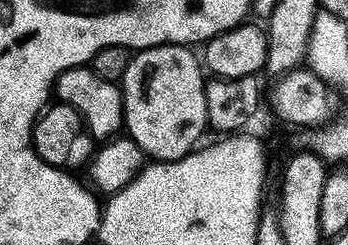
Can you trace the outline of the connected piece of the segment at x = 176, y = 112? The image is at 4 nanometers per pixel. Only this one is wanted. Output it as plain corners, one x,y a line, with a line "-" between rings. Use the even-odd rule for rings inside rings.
186,46
138,51
122,78
126,131
146,157
156,163
183,160
194,152
197,142
208,131
207,76
200,57
193,53

